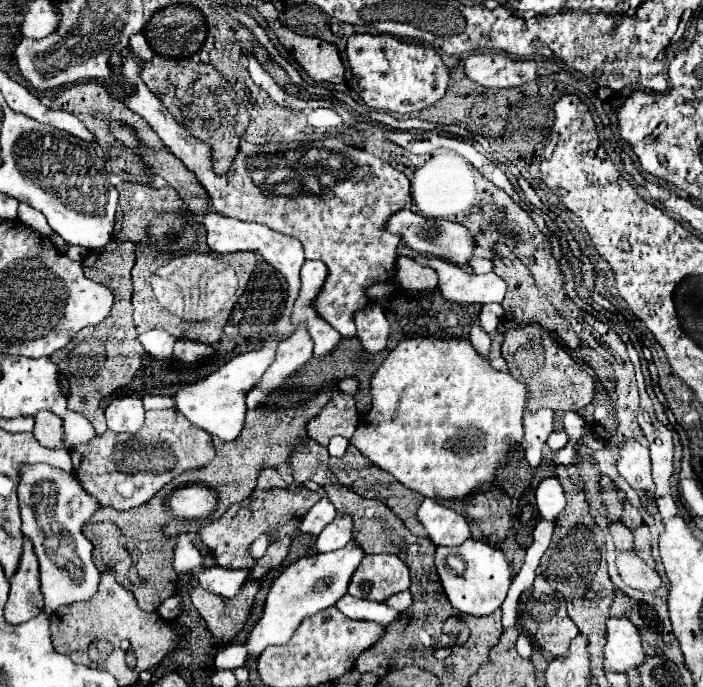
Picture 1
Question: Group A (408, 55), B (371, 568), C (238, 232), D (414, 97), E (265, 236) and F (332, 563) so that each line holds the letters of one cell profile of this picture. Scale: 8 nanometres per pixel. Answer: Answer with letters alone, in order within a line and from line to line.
A D
B
C E
F

